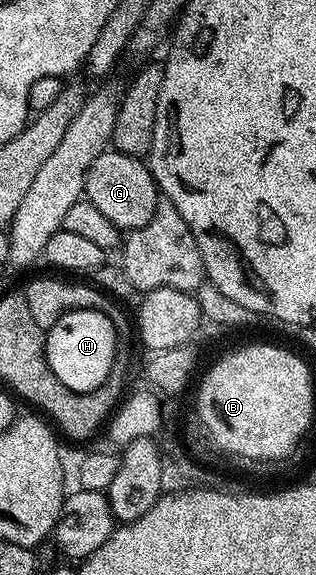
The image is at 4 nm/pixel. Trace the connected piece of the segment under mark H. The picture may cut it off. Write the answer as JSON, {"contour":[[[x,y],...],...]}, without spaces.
{"contour":[[[68,311],[55,325],[45,331],[45,360],[72,391],[93,391],[104,387],[107,377],[113,374],[113,363],[119,354],[119,336],[113,323],[101,311]]]}

